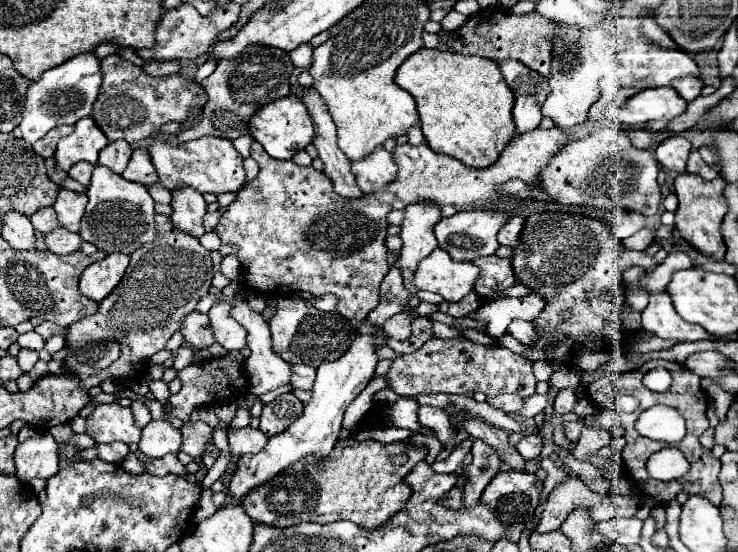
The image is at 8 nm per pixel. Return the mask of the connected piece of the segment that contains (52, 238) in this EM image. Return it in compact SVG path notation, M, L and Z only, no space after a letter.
M63 227L53 229L53 233L45 233L43 237L47 243L47 249L57 255L65 255L65 253L73 253L73 251L81 249L81 237Z

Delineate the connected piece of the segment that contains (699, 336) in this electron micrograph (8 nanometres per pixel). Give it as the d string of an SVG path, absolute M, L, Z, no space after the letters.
M667 291L649 295L649 305L641 313L641 325L645 331L653 333L661 339L671 339L677 343L691 343L691 341L713 341L715 337L707 333L701 325L687 323L679 317L679 313L673 309L671 297Z

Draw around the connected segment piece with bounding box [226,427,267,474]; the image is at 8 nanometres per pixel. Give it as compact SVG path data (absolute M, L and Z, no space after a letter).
M245 427L245 429L229 429L229 447L231 447L231 459L226 473L232 474L233 465L237 463L241 455L245 453L257 453L267 445L267 437L261 433L261 429Z

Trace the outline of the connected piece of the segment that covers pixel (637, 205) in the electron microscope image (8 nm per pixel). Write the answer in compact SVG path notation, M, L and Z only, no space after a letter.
M599 129L583 139L565 145L541 171L541 189L559 205L573 205L581 215L603 221L609 229L619 225L623 213L655 215L661 205L657 183L659 163L653 151L637 149L627 139L627 131Z

